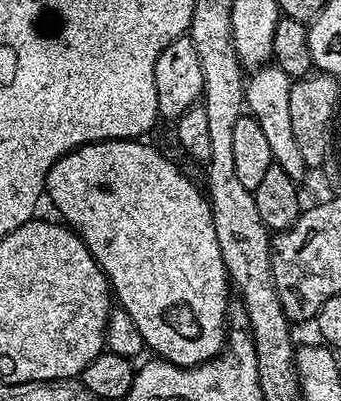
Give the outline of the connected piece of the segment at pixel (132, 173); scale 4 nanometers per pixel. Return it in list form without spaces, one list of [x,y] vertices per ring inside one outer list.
[[[110,138],[106,142],[89,142],[78,149],[62,155],[52,164],[52,168],[46,177],[45,197],[59,210],[61,221],[69,226],[83,244],[92,252],[96,264],[106,274],[110,282],[110,288],[117,305],[128,316],[132,316],[132,324],[140,328],[145,349],[151,350],[151,355],[157,356],[161,361],[171,362],[177,366],[199,366],[208,360],[212,360],[227,345],[228,342],[228,311],[232,301],[232,283],[230,275],[226,272],[224,256],[220,256],[220,244],[216,244],[216,228],[214,217],[210,211],[210,199],[198,186],[182,174],[182,170],[170,158],[165,158],[154,146],[145,146],[145,141],[131,140],[128,138]]]

